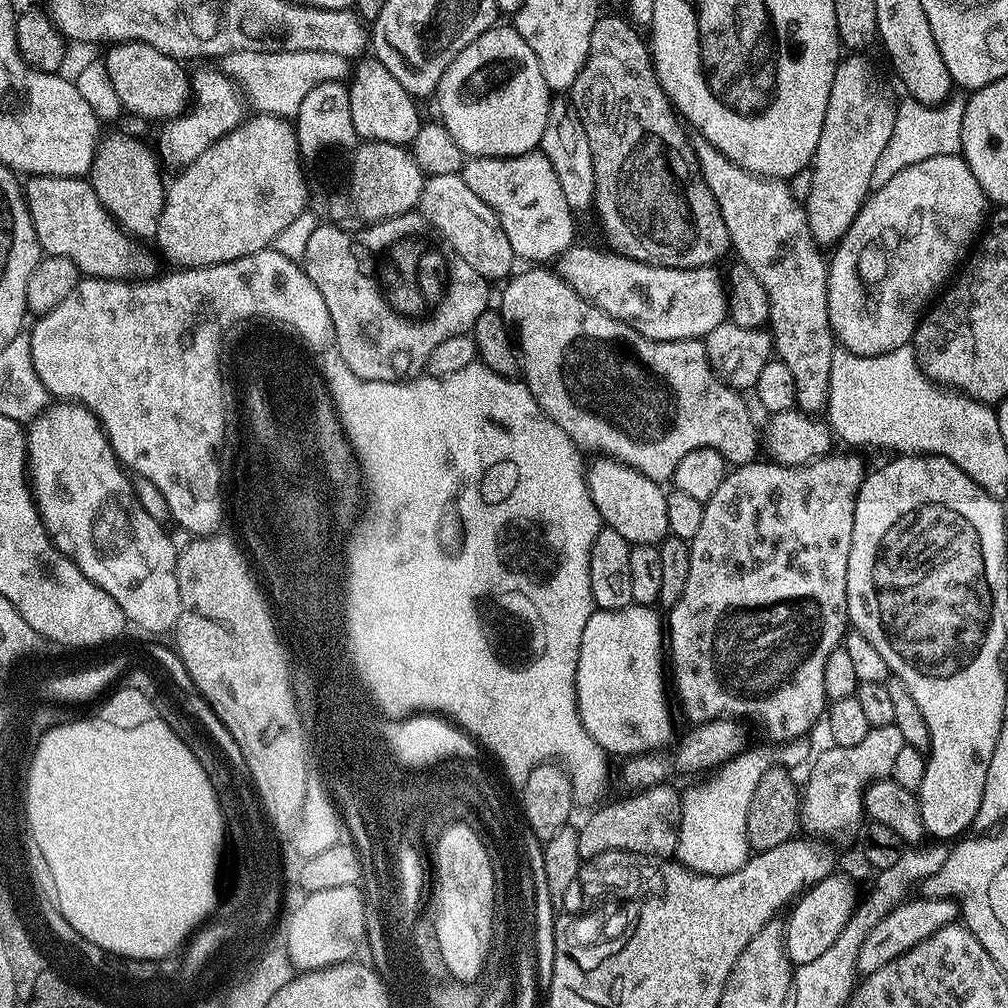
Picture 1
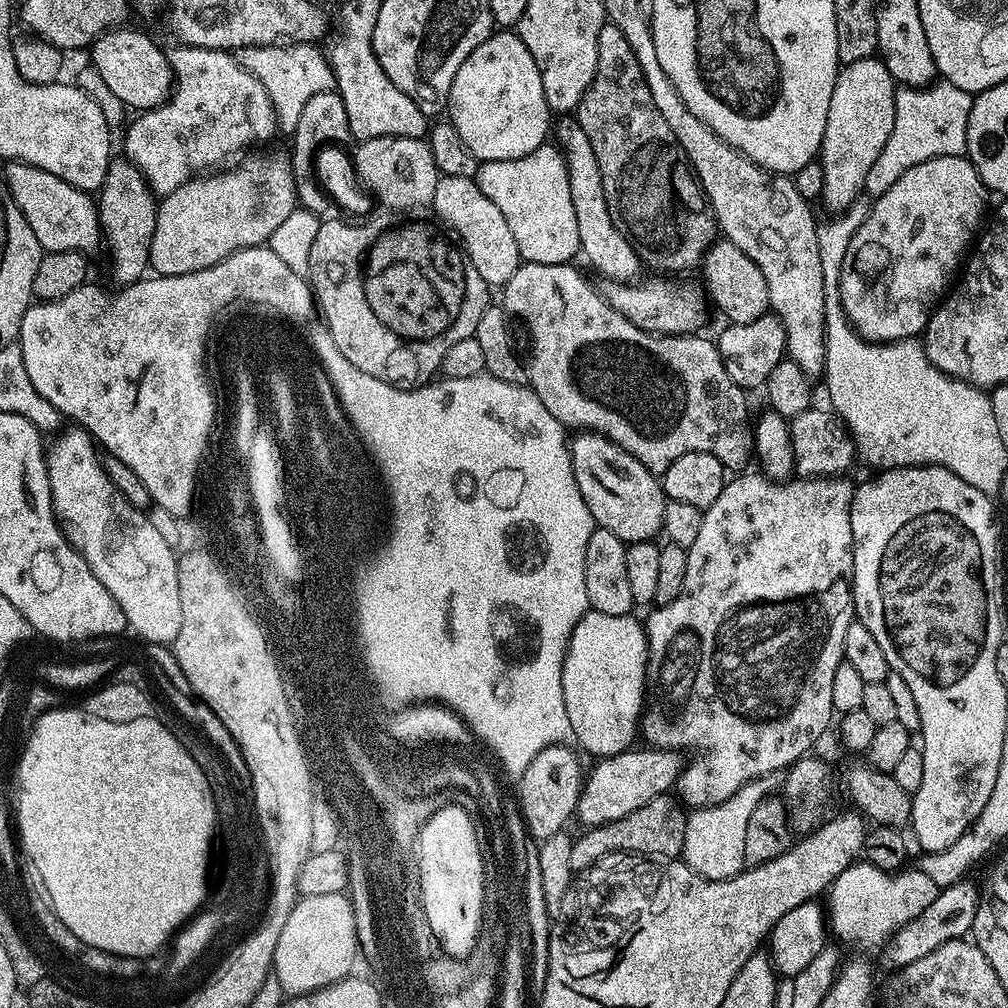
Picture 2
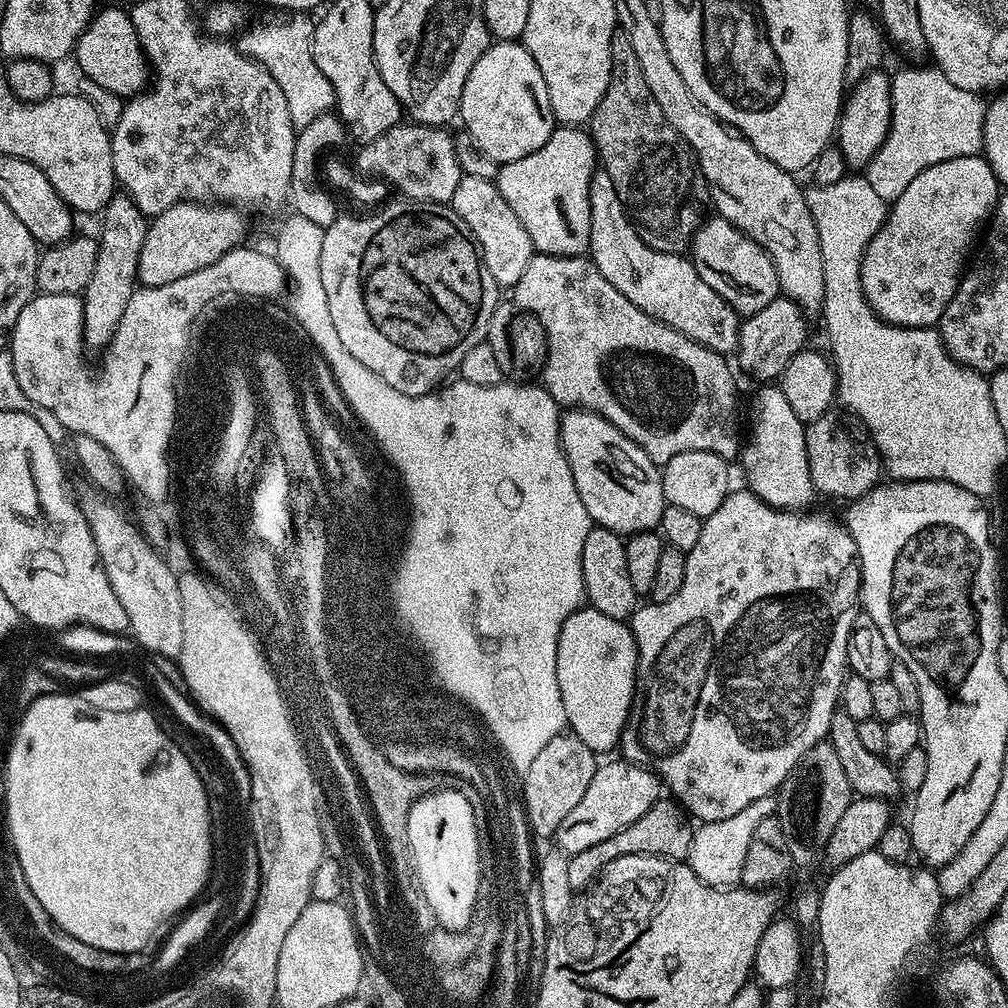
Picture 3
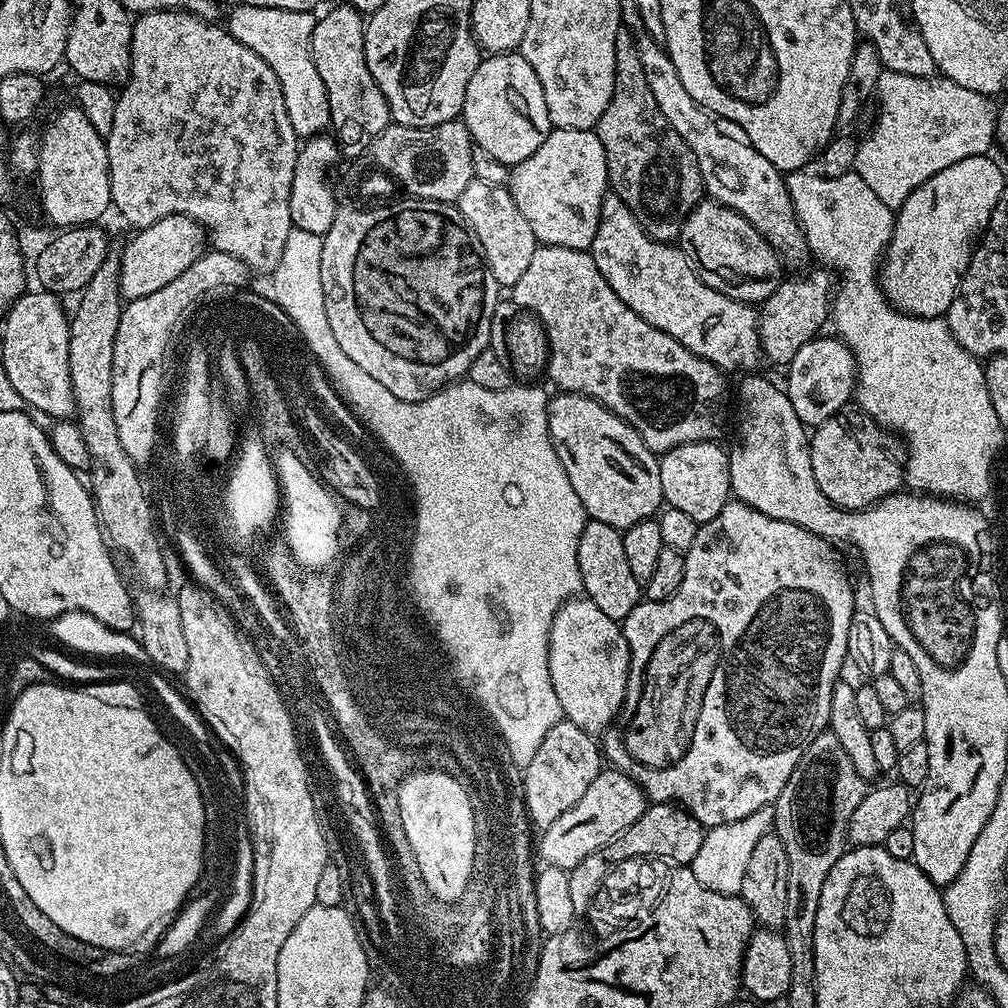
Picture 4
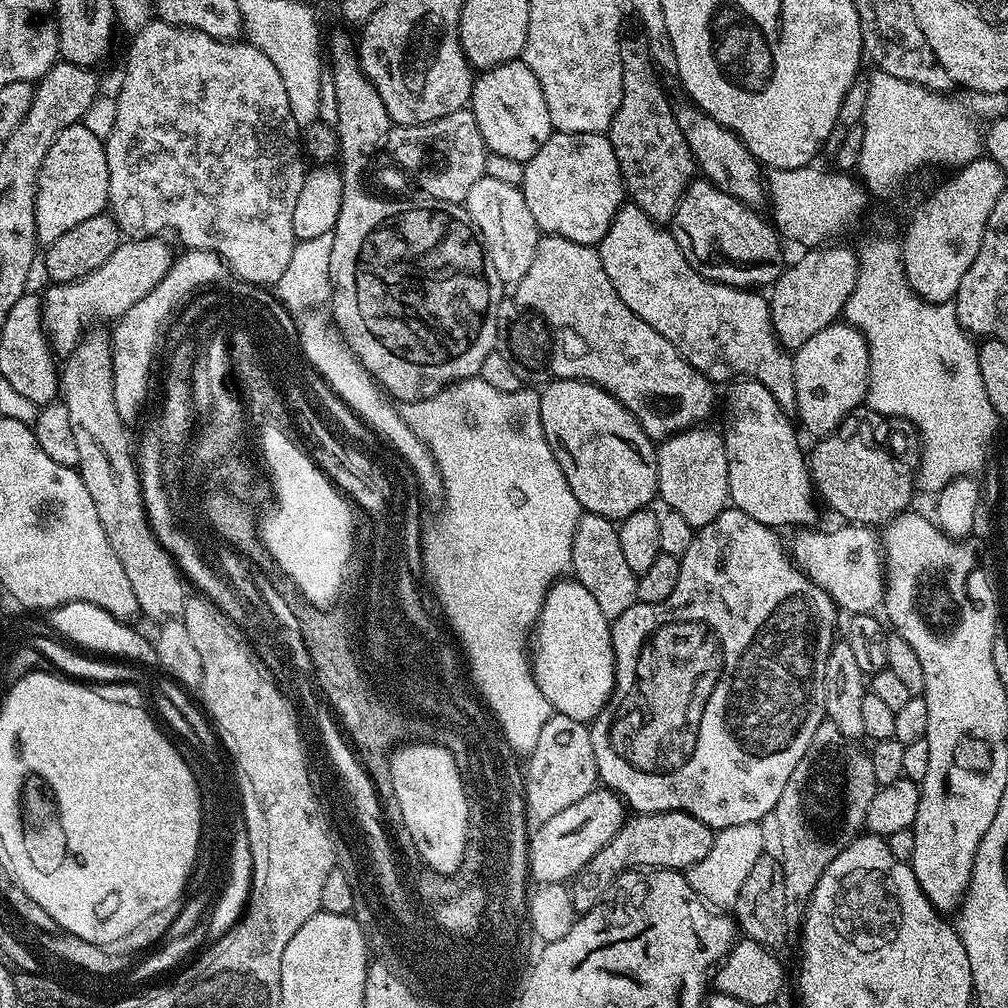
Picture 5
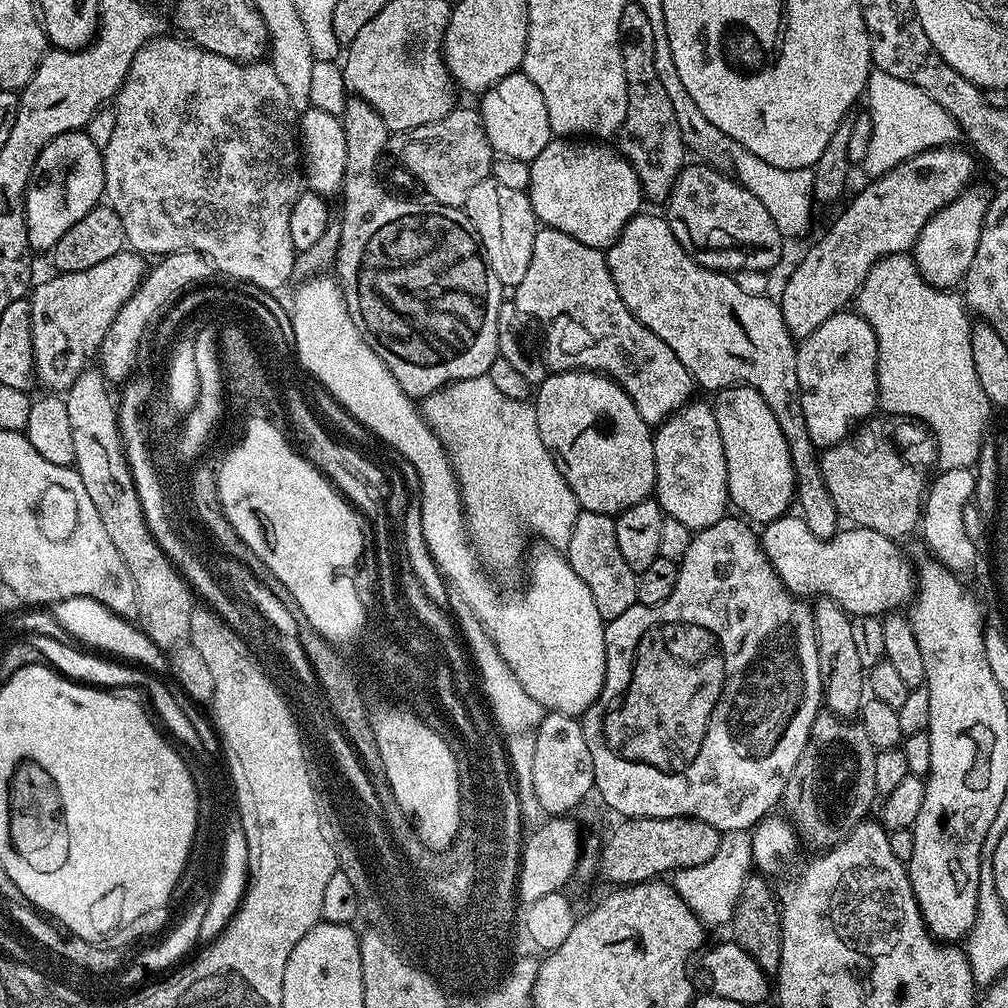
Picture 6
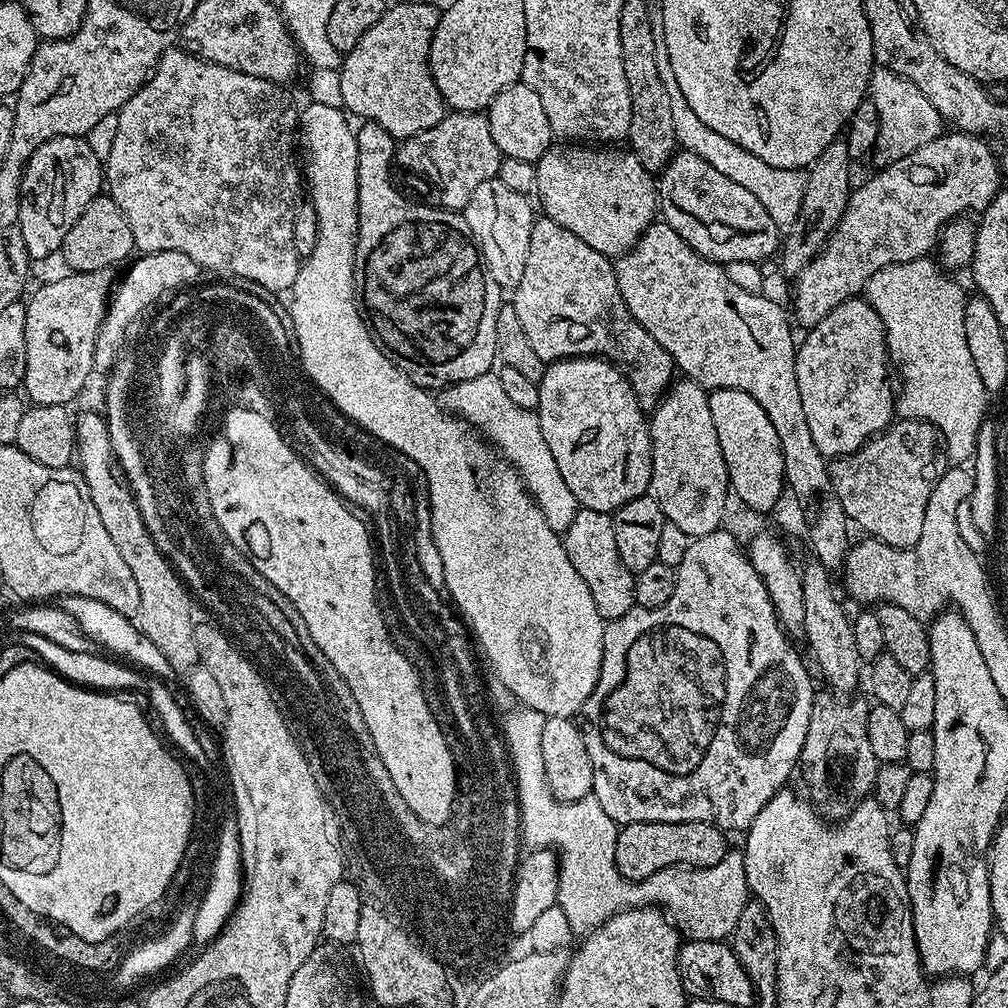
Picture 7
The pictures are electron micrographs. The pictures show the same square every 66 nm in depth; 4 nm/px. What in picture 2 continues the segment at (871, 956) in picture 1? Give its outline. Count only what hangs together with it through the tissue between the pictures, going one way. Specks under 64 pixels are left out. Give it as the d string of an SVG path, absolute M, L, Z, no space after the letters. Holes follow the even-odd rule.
M971 879L959 880L957 884L951 884L949 888L941 888L936 893L934 902L926 906L918 918L906 922L896 930L896 935L884 945L882 957L888 970L895 970L930 954L930 950L936 950L942 946L942 942L950 942L967 937L972 930L976 911L981 900L981 889L971 884Z

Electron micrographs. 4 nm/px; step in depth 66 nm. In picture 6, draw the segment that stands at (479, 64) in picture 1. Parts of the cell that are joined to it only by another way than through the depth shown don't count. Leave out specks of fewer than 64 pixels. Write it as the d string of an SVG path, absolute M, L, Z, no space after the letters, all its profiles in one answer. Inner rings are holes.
M523 71L512 72L502 78L494 86L487 88L479 100L478 111L493 153L531 162L535 156L542 154L542 150L554 138L546 114L546 102L542 102L538 86L534 86L534 82L530 82Z

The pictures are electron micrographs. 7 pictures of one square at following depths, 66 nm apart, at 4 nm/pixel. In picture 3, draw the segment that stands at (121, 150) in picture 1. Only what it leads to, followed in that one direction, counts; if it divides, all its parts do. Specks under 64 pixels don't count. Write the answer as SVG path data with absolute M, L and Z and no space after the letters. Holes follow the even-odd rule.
M126 194L113 195L105 206L100 220L98 235L98 258L94 262L94 274L82 293L84 302L84 347L103 350L114 336L118 322L138 287L136 270L142 252L142 242L146 242L149 217L138 210L138 206Z

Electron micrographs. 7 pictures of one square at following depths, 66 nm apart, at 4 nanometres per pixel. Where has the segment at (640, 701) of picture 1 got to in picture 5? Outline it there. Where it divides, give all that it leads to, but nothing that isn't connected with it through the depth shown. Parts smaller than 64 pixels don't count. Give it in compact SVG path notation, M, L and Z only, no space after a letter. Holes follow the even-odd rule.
M564 578L552 585L548 597L540 611L540 619L534 629L534 644L536 652L531 657L532 676L538 682L538 690L550 702L553 713L574 718L578 722L588 724L608 705L608 699L616 690L616 659L612 645L612 626L598 610L598 602L594 602L590 590L582 586L575 578Z

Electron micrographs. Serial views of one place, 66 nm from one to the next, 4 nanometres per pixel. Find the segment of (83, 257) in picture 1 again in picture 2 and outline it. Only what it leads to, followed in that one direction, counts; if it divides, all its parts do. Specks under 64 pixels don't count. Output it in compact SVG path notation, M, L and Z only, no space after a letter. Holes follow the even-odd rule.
M8 162L3 165L2 182L8 193L14 198L18 210L26 218L30 230L34 230L34 238L38 238L44 252L83 252L92 254L102 244L102 229L98 204L83 192L83 187L62 180L42 170L38 166L30 166L19 162Z

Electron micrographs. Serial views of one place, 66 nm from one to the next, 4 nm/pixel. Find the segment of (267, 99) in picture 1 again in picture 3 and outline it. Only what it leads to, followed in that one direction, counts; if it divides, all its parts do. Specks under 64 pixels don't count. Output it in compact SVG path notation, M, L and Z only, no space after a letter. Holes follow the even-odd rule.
M288 14L285 20L264 20L261 24L245 27L235 37L236 49L248 56L255 64L261 64L272 75L274 82L282 88L286 96L286 106L292 119L292 127L299 130L310 126L316 116L323 112L332 112L336 95L330 78L318 70L312 53L312 31L314 20L308 14Z

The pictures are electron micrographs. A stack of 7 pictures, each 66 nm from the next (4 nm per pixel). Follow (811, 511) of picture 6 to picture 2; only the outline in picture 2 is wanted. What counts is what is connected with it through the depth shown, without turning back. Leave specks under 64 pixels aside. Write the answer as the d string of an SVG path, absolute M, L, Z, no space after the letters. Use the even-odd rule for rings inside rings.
M564 114L559 117L560 120L557 122L555 121L554 124L554 140L555 143L558 145L561 152L564 153L564 160L568 163L568 177L570 178L570 196L574 198L574 216L578 218L578 238L580 239L580 252L582 256L585 256L586 259L589 260L590 263L593 264L594 267L597 268L598 271L601 272L602 275L608 276L604 277L607 278L609 281L612 282L632 282L637 279L641 275L640 268L642 269L642 261L640 259L640 255L632 249L632 243L625 238L622 234L622 230L618 230L618 226L614 222L614 218L610 214L610 210L606 206L606 194L602 190L602 170L598 170L598 158L594 158L594 150L590 146L590 138L586 138L586 130L582 130L582 126L578 121L576 121L571 115Z

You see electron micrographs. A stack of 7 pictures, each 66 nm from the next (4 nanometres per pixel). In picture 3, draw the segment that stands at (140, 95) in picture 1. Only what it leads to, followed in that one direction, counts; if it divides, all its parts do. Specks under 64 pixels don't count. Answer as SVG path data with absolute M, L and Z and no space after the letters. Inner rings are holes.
M101 7L86 30L76 39L74 61L80 67L80 76L98 82L110 94L131 98L144 91L150 80L150 65L134 30L134 22L127 11L120 8Z

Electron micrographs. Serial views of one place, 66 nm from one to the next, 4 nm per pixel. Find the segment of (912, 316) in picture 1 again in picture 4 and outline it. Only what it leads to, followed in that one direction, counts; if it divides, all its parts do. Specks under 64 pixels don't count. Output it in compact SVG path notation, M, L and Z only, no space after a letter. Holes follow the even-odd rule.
M991 155L962 158L946 170L938 170L934 178L926 178L911 192L895 213L892 237L878 265L878 279L896 311L935 320L954 302L972 253L1006 187L1004 172L992 159Z

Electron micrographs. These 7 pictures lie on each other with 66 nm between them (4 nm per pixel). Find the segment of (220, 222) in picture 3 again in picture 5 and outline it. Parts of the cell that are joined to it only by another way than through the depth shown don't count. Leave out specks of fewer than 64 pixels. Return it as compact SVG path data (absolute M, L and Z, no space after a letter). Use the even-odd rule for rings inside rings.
M152 236L148 240L125 239L94 270L81 280L75 280L69 284L52 284L45 292L42 292L42 319L44 330L48 333L48 343L55 355L67 358L78 346L84 333L90 326L97 322L115 322L134 306L134 302L142 302L162 278L170 270L174 259L174 251L167 244L167 239ZM96 320L96 321L95 321Z

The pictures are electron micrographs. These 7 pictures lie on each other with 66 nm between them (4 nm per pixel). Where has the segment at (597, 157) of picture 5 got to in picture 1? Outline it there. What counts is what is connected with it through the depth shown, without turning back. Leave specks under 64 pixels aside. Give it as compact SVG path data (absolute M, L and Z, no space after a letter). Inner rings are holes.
M533 150L522 154L521 156L474 156L464 161L462 175L466 186L470 186L470 190L474 190L474 194L478 194L478 198L482 198L482 202L486 202L486 206L490 206L490 210L494 210L494 214L498 218L498 222L502 226L502 230L506 230L506 238L510 238L510 246L512 247L513 257L524 260L532 260L528 262L550 262L553 261L560 253L571 248L574 243L576 228L572 225L574 211L566 202L566 194L562 194L562 182L558 182L558 174L554 174L554 166L550 166L550 158L546 158L543 152Z

